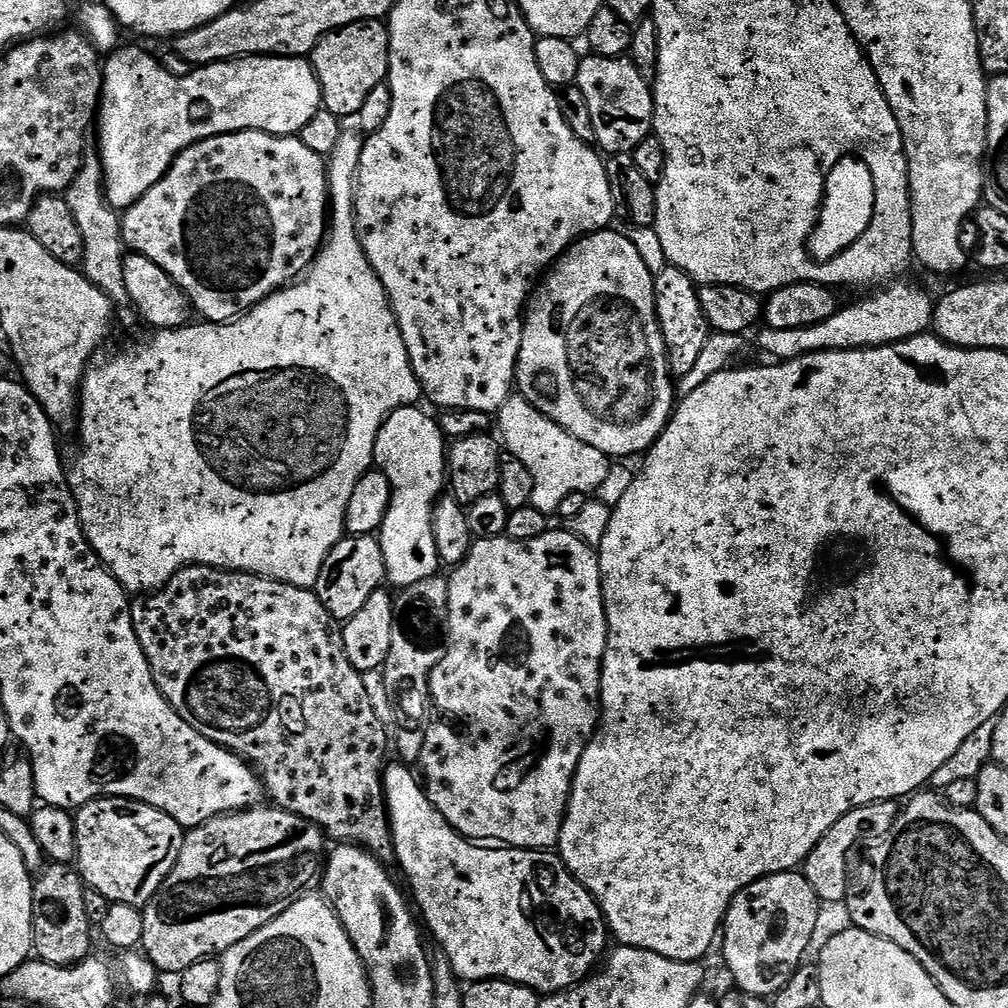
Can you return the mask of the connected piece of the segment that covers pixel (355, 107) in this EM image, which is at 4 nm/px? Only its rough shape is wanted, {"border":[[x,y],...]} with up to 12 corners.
{"border":[[384,20],[326,34],[311,52],[323,107],[359,117],[388,79]]}

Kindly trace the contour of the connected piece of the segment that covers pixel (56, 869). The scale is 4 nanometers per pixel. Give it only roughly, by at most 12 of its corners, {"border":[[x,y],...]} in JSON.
{"border":[[72,864],[32,885],[35,955],[71,968],[93,955],[94,925]]}

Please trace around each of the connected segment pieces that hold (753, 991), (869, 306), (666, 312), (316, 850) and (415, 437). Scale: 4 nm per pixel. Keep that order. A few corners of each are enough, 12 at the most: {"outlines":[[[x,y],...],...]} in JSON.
{"outlines":[[[803,871],[746,886],[722,925],[737,989],[771,998],[816,936]],[[892,284],[834,318],[768,328],[783,362],[900,344],[932,328],[933,297]],[[655,273],[656,313],[673,377],[690,373],[710,335],[695,280]],[[215,816],[142,909],[157,973],[223,957],[321,887],[324,831]],[[394,410],[372,458],[392,487],[386,580],[441,571],[432,523],[448,450],[437,417]]]}

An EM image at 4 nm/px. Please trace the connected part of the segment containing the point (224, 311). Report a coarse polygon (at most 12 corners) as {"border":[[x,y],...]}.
{"border":[[296,136],[187,148],[125,245],[227,324],[307,273],[325,157]]}

